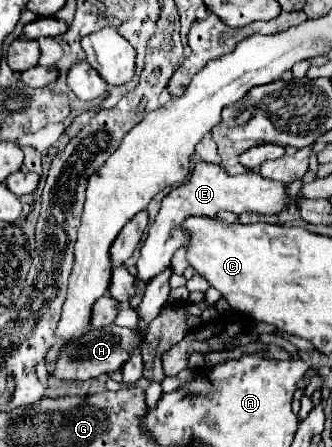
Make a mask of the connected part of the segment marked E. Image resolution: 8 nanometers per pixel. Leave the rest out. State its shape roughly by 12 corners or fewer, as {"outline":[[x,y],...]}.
{"outline":[[198,163],[164,197],[136,265],[150,281],[188,243],[188,217],[280,215],[294,199],[258,171]]}

